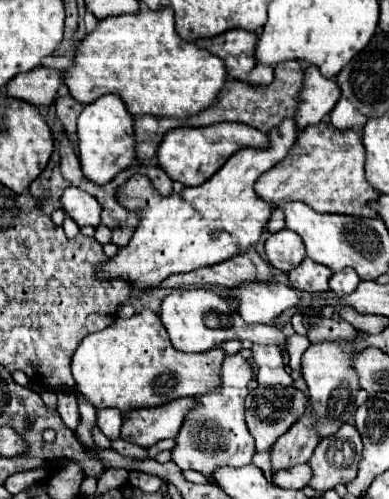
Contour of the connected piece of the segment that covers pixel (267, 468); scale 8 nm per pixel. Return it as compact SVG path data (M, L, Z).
M270 447L268 451L264 451L264 453L256 453L254 459L252 459L252 463L254 463L258 469L262 469L266 479L272 483L270 451L272 451L272 447Z

